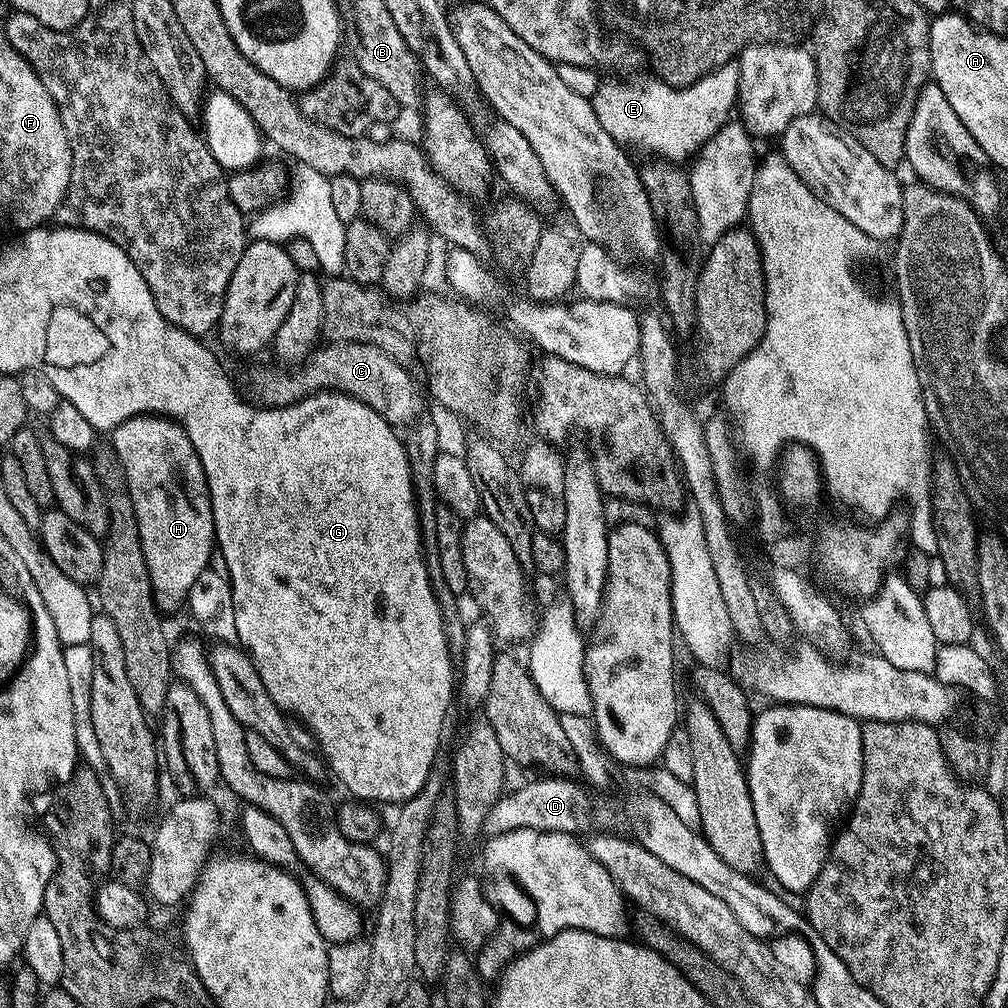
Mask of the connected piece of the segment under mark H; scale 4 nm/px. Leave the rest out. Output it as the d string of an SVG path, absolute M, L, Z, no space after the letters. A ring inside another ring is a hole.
M159 414L135 416L112 429L110 439L110 447L116 451L126 470L126 486L130 486L130 502L134 502L134 518L138 518L138 538L142 538L142 554L152 579L156 607L161 613L168 614L187 601L194 578L208 569L214 553L216 531L208 479L194 450L194 442L190 442L186 430L176 420Z

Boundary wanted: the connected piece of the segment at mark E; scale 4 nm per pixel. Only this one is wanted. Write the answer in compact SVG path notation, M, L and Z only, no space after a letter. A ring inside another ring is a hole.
M739 63L724 64L685 88L671 88L659 78L638 81L608 80L596 93L591 93L592 109L602 130L606 130L606 134L610 134L610 138L614 138L617 144L627 146L629 149L637 148L640 152L649 152L647 155L652 158L688 162L708 140L718 134L721 127L729 123L731 116L728 115L731 112L733 115L738 104L736 95L739 73Z

